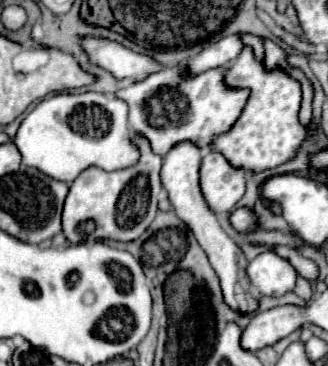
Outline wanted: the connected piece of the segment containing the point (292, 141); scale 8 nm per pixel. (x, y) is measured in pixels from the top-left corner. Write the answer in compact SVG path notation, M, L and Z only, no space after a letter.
M244 45L240 57L230 63L224 83L232 89L250 89L250 99L236 125L232 125L228 133L216 135L210 149L224 155L234 169L244 169L246 173L262 173L292 161L308 137L308 125L300 123L300 83L280 67L266 69L264 61L258 61L248 45Z

